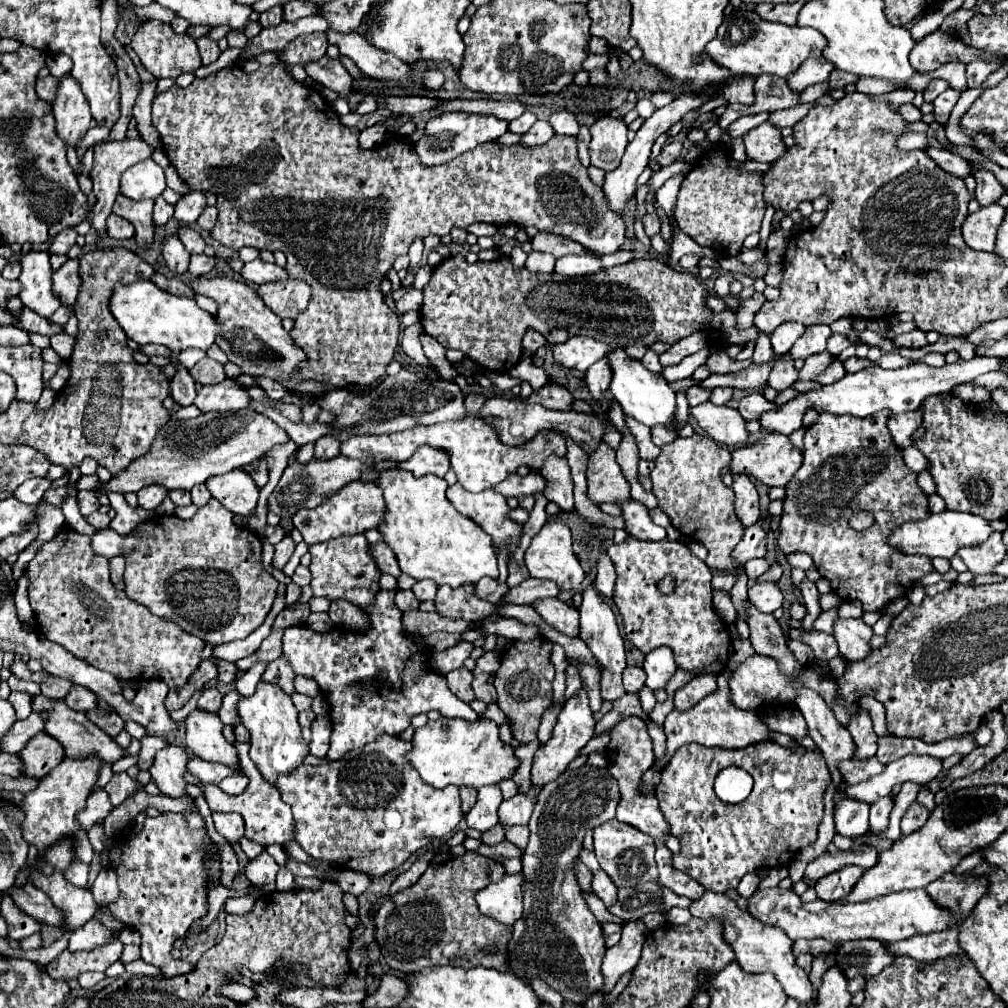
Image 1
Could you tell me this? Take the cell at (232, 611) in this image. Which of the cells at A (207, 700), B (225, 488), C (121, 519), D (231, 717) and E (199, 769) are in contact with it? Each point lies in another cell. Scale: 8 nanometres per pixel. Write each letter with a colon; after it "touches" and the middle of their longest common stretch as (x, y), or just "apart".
A: apart
B: touches (223, 505)
C: touches (132, 530)
D: apart
E: apart

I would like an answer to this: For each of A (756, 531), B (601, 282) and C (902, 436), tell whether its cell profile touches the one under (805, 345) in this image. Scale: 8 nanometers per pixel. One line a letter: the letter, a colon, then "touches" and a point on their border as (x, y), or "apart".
A: apart
B: apart
C: apart

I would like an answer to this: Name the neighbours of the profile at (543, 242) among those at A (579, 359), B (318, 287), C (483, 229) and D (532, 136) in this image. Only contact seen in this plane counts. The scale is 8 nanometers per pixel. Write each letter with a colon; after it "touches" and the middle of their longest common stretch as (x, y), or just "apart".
A: apart
B: touches (570, 239)
C: apart
D: apart

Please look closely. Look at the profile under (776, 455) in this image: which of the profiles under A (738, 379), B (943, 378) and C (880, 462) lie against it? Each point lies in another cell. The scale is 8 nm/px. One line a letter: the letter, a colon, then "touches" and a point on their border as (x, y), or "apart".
A: apart
B: touches (779, 432)
C: touches (797, 469)

